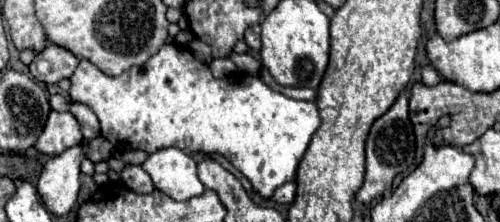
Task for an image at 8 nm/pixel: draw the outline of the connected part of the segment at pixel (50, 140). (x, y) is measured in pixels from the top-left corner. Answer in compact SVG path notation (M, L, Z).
M50 111L48 121L44 125L44 131L40 133L36 141L36 151L46 155L60 155L62 151L70 149L72 145L78 145L82 141L80 125L72 113L58 113Z

